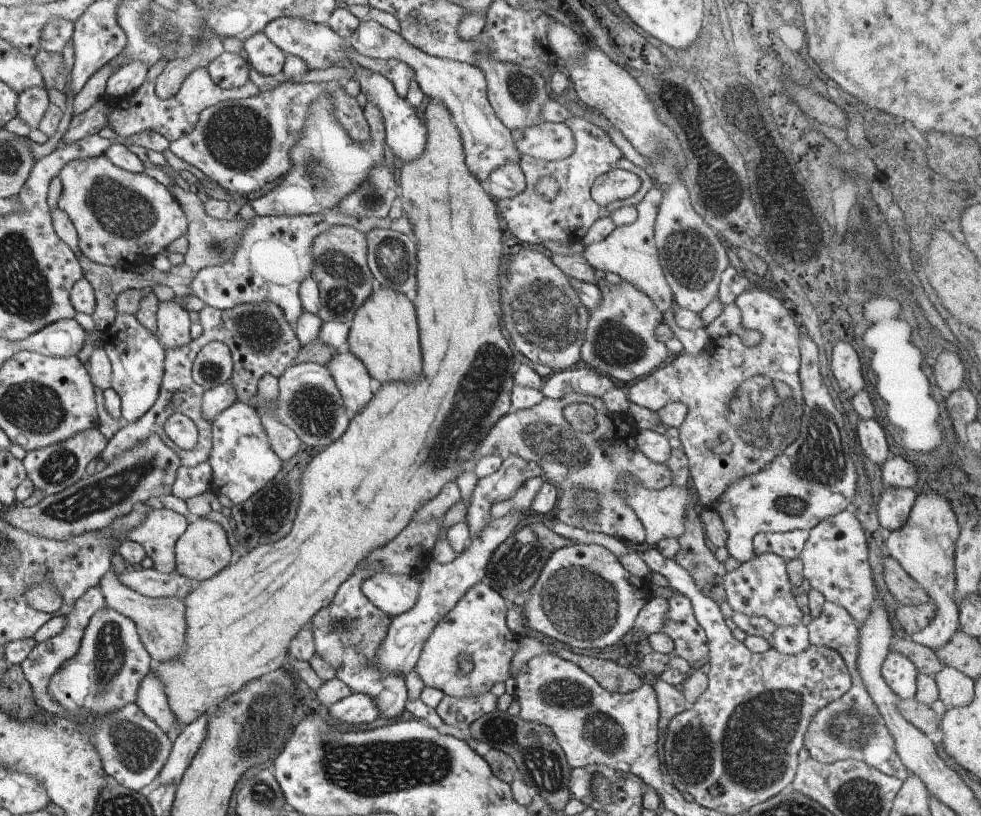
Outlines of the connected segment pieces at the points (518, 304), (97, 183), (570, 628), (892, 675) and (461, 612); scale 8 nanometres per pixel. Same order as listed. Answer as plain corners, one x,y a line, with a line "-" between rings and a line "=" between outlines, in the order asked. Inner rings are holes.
524,249
503,261
501,313
515,348
534,364
546,364
553,372
580,364
579,352
585,343
585,330
589,312
580,302
575,288
551,260
536,250
=
104,155
70,161
62,167
59,178
63,189
57,206
67,212
77,230
79,250
93,263
133,270
150,264
156,255
166,251
173,240
186,236
189,231
188,214
168,188
146,173
118,168
=
579,542
573,543
570,546
562,547
561,549
555,550
550,558
546,561
546,564
541,570
538,580
535,582
535,585
531,588
530,598
525,601
523,605
523,615
524,622
528,625
532,632
538,632
550,636
550,638
556,638
564,644
568,644
568,647
574,648
574,652
586,652
586,648
606,648
606,646
612,646
617,642
625,640
628,638
635,626
635,620
638,616
638,613
648,604
648,601
652,599
652,591
650,589
650,581
644,580
638,577
635,577
633,574
630,574
621,564
619,558
610,552
606,547
597,544
581,544
=
889,651
882,663
881,673
886,684
896,694
896,699
900,700
900,702
905,700
914,701
919,672
917,671
916,665
906,655
898,651
=
487,581
475,584
462,595
453,608
428,635
424,642
415,671
425,687
442,690
451,697
481,695
496,683
504,683
510,676
509,666
518,648
520,636
512,633
506,625
509,603
-
471,656
473,669
462,675
459,672
460,658

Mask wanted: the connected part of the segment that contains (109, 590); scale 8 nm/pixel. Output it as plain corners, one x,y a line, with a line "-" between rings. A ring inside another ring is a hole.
107,570
99,587
105,595
105,604
128,617
136,625
138,636
150,653
151,658
160,661
181,659
185,654
187,620
185,619
185,602
174,597
147,597
126,586
120,576

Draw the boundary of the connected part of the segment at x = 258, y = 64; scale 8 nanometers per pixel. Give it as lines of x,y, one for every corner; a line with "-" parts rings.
257,32
243,42
243,55
251,68
264,75
280,77
285,52
280,50
264,32

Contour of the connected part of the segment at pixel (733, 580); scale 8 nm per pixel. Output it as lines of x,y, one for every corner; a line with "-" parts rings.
774,553
755,555
738,568
726,572
723,578
728,604
735,613
749,617
767,618
776,627
800,625
802,611
792,594
792,583
787,573
787,562

